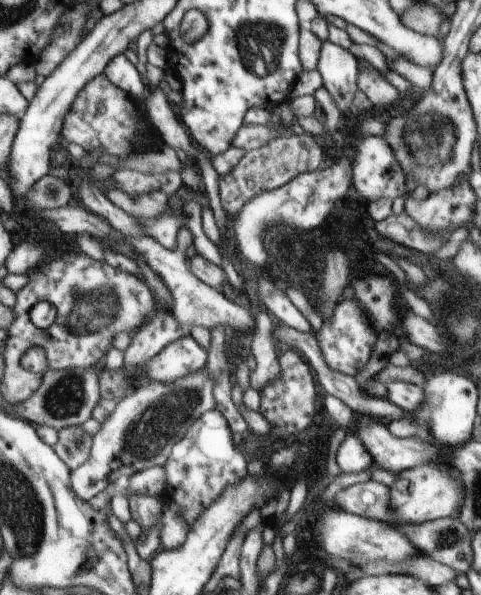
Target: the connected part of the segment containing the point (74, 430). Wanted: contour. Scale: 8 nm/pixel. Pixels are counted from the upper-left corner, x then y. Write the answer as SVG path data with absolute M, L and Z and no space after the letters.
M82 426L68 427L59 432L60 442L54 448L71 470L77 470L90 461L94 446L93 435Z

